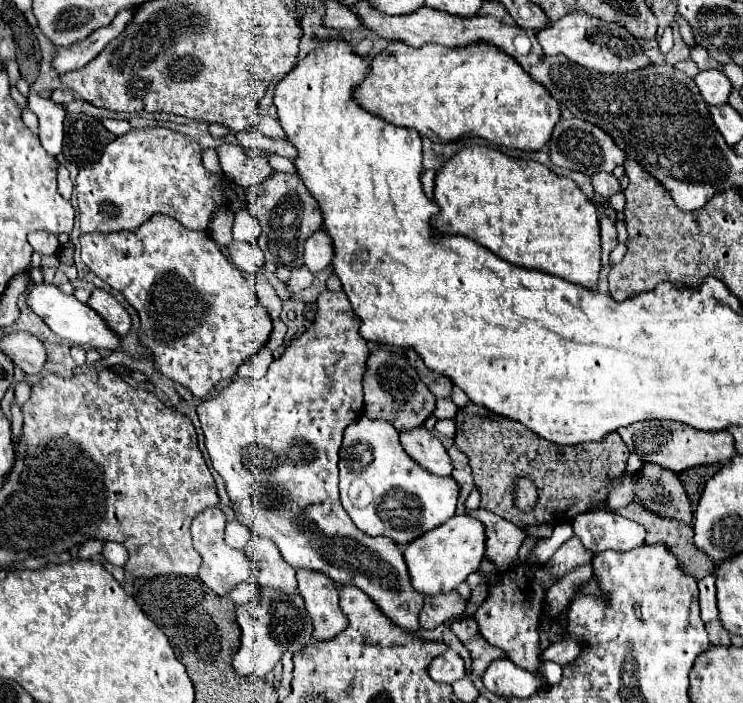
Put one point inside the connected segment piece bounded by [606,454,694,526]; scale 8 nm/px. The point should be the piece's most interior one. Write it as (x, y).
(658, 489)

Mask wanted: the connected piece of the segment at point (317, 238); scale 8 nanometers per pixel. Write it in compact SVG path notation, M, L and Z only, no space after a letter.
M324 228L316 230L304 244L304 264L310 272L320 272L332 262L332 240L328 240L328 234Z

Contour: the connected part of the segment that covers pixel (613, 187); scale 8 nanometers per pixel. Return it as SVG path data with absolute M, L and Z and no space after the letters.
M598 172L592 176L592 186L594 186L594 192L600 194L600 196L612 196L614 192L620 192L620 182L608 174L608 172Z

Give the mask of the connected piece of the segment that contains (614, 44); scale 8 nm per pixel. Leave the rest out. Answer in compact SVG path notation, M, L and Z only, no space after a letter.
M572 12L562 20L552 22L546 30L538 32L538 40L546 54L564 54L572 62L588 68L590 72L624 74L624 72L646 68L650 64L638 40L630 32L626 32L626 28L618 26L616 22L604 22L598 18L592 18L584 12Z

